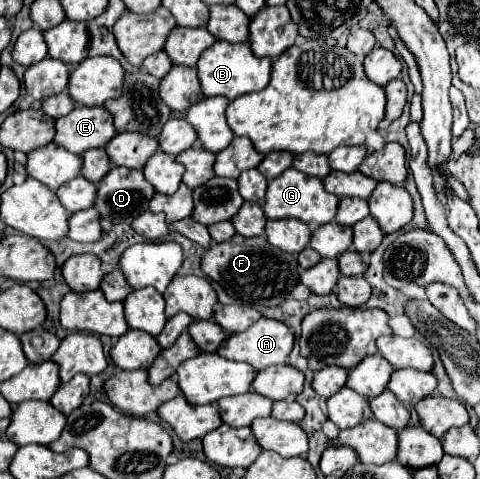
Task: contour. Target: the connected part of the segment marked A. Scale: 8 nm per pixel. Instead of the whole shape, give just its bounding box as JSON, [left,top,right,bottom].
[218,317,294,371]

